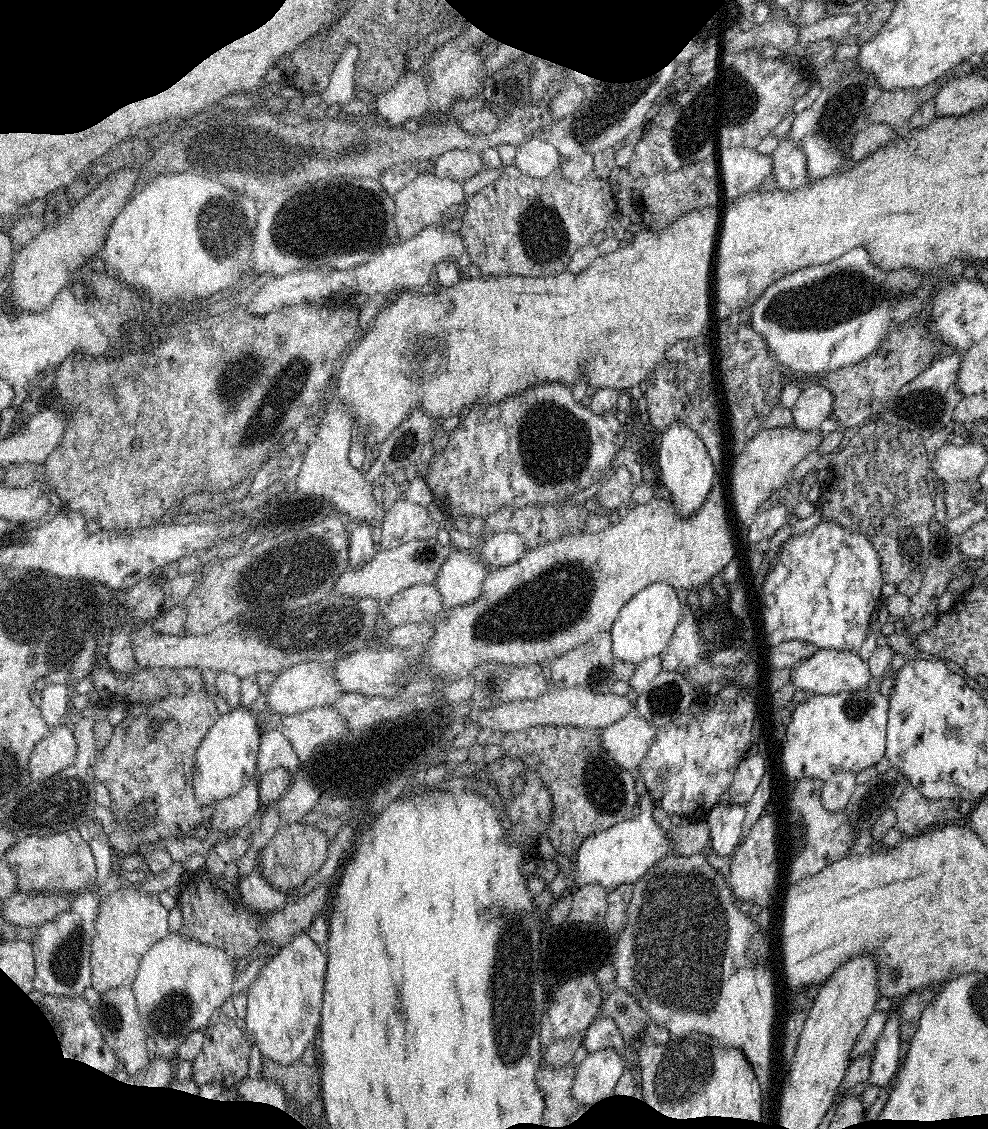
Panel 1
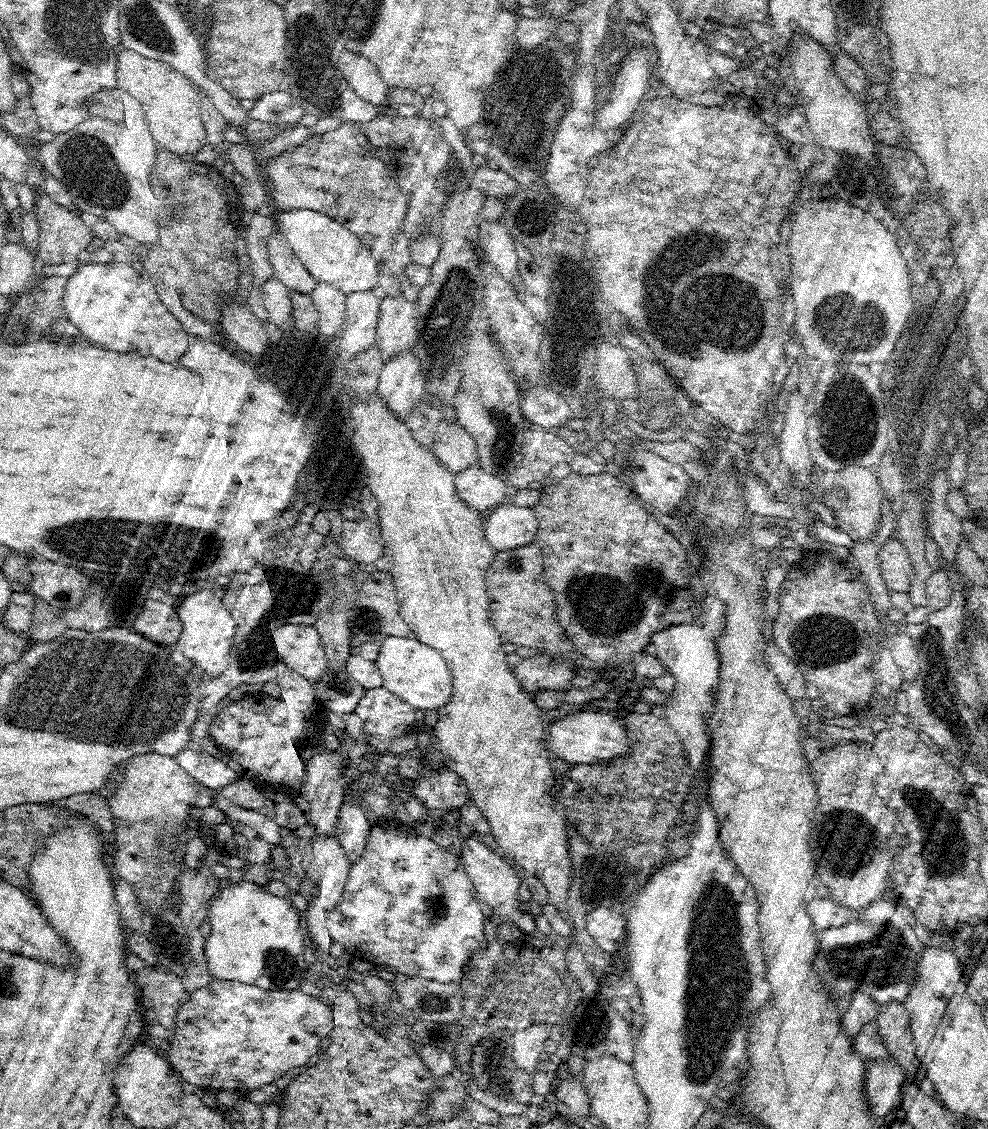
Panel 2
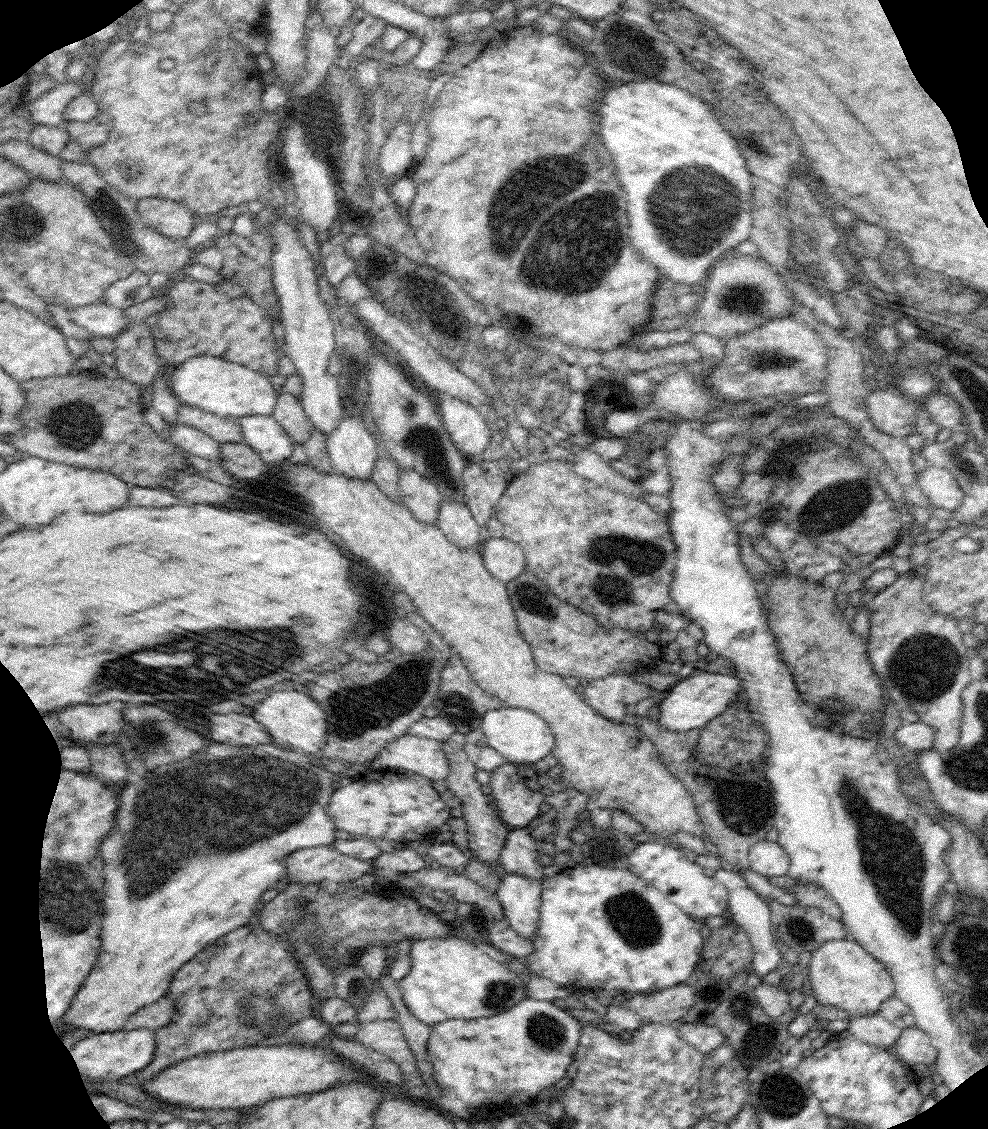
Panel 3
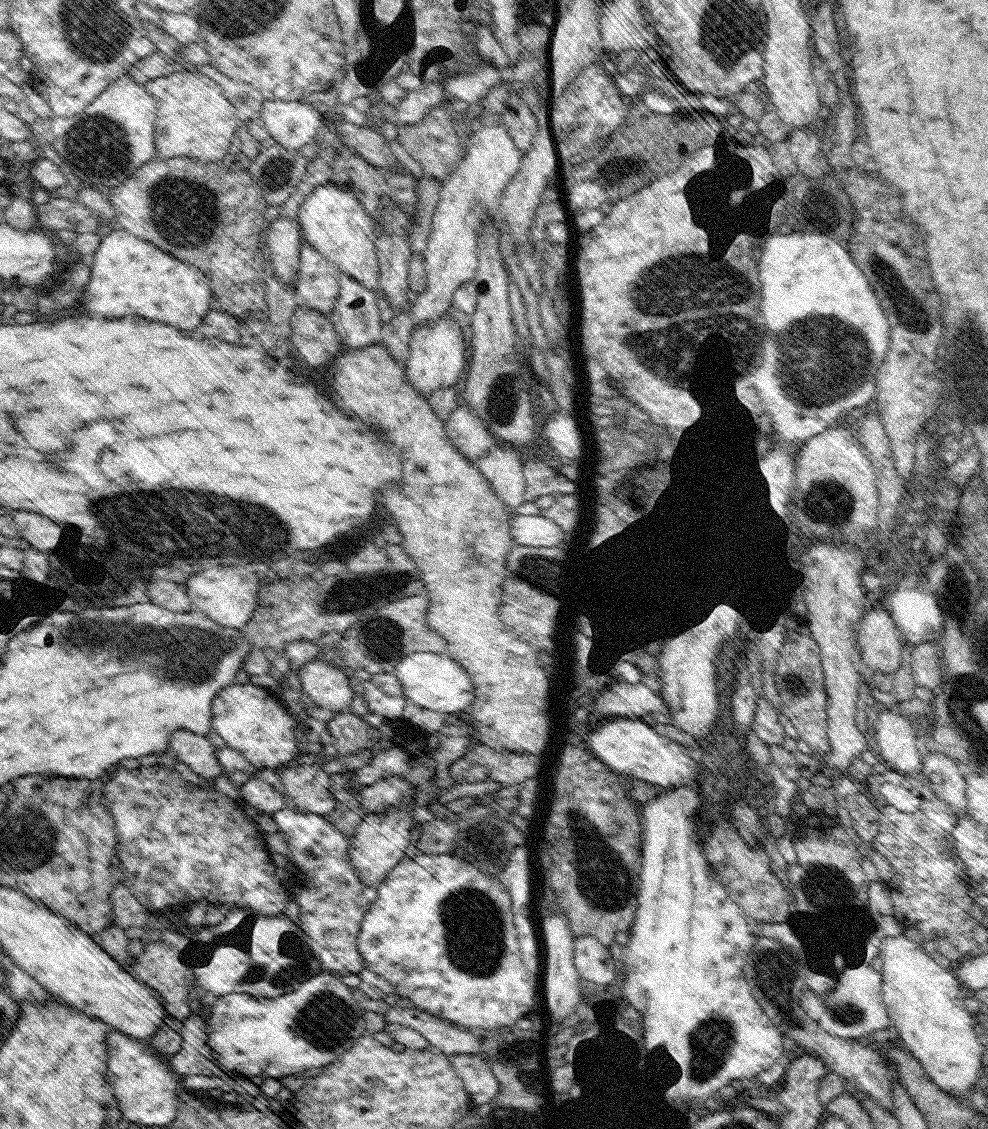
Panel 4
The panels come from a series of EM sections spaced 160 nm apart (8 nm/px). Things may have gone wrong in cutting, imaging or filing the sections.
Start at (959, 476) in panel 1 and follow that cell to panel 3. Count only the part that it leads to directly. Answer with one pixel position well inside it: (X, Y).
(749, 909)

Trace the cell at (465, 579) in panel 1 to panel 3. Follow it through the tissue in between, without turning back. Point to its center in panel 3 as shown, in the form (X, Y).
(460, 527)

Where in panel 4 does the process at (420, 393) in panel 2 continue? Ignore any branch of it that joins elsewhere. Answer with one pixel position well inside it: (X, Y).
(436, 355)

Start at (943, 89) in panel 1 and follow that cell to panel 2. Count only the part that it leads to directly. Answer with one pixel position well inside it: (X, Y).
(885, 1076)

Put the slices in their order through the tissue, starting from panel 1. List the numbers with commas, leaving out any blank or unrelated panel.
1, 2, 3, 4

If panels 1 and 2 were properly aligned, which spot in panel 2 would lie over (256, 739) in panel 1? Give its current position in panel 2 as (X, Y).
(344, 294)

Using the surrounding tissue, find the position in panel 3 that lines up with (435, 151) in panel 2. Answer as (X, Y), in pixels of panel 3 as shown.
(270, 254)

